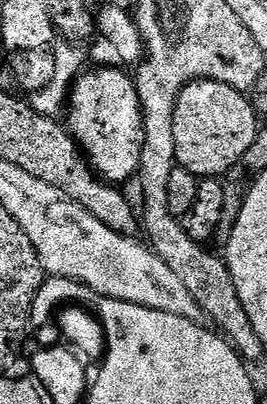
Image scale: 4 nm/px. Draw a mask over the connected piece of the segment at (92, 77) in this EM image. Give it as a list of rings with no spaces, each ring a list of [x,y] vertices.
[[[118,68],[82,72],[72,82],[71,92],[67,97],[67,128],[97,176],[110,183],[122,183],[128,177],[136,178],[143,147],[143,123],[137,83],[130,74],[128,77],[124,73],[124,68]]]

